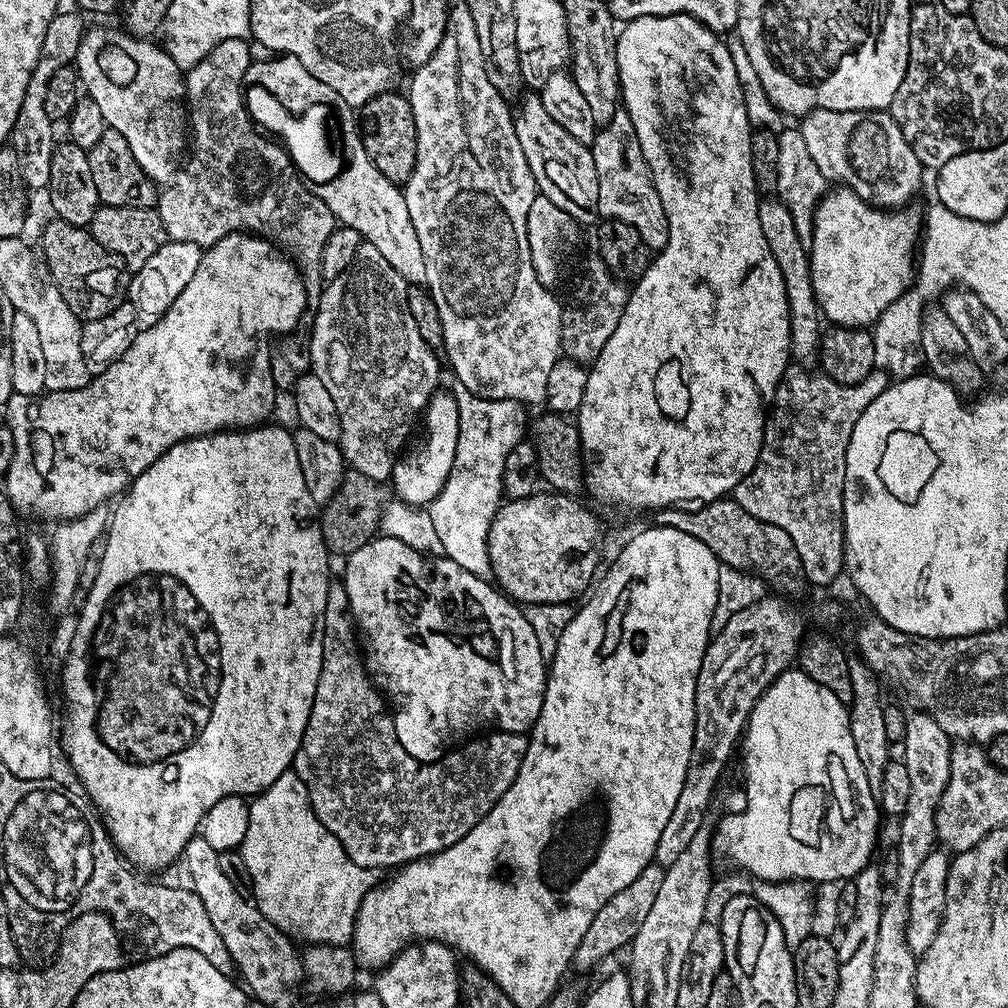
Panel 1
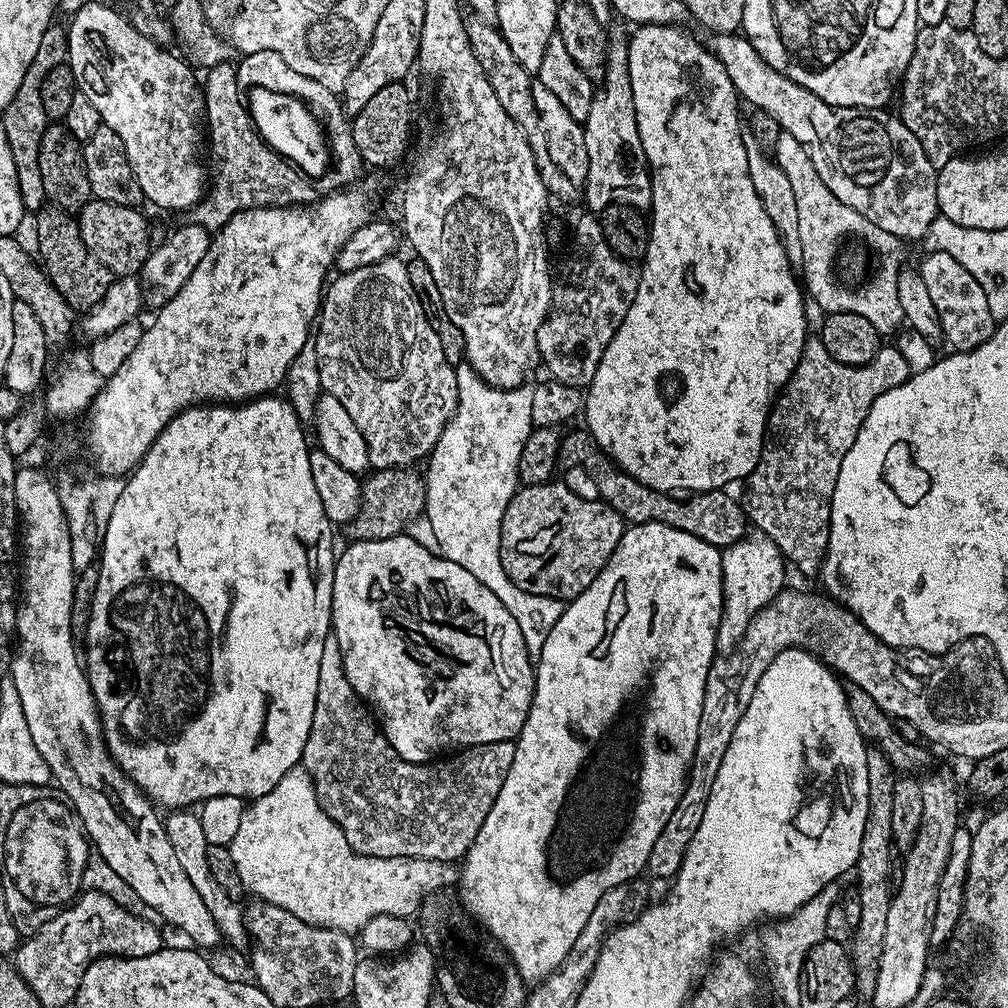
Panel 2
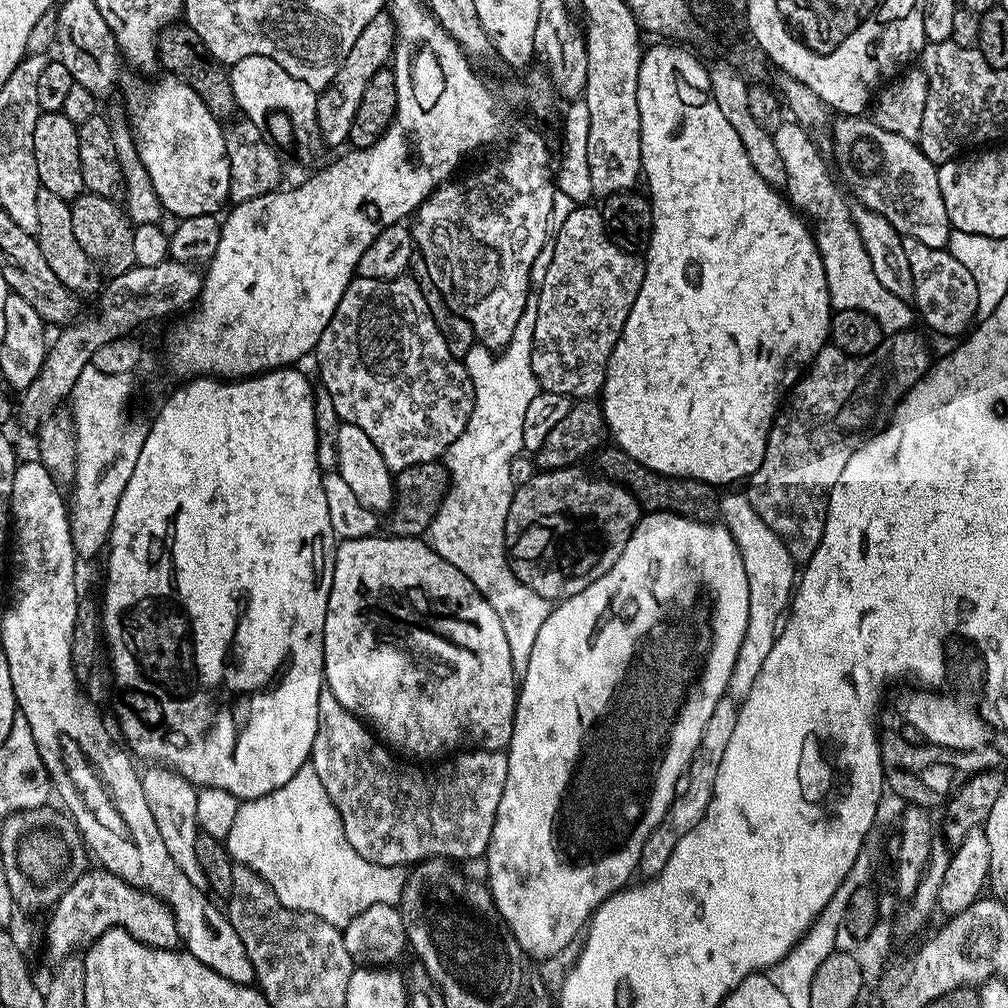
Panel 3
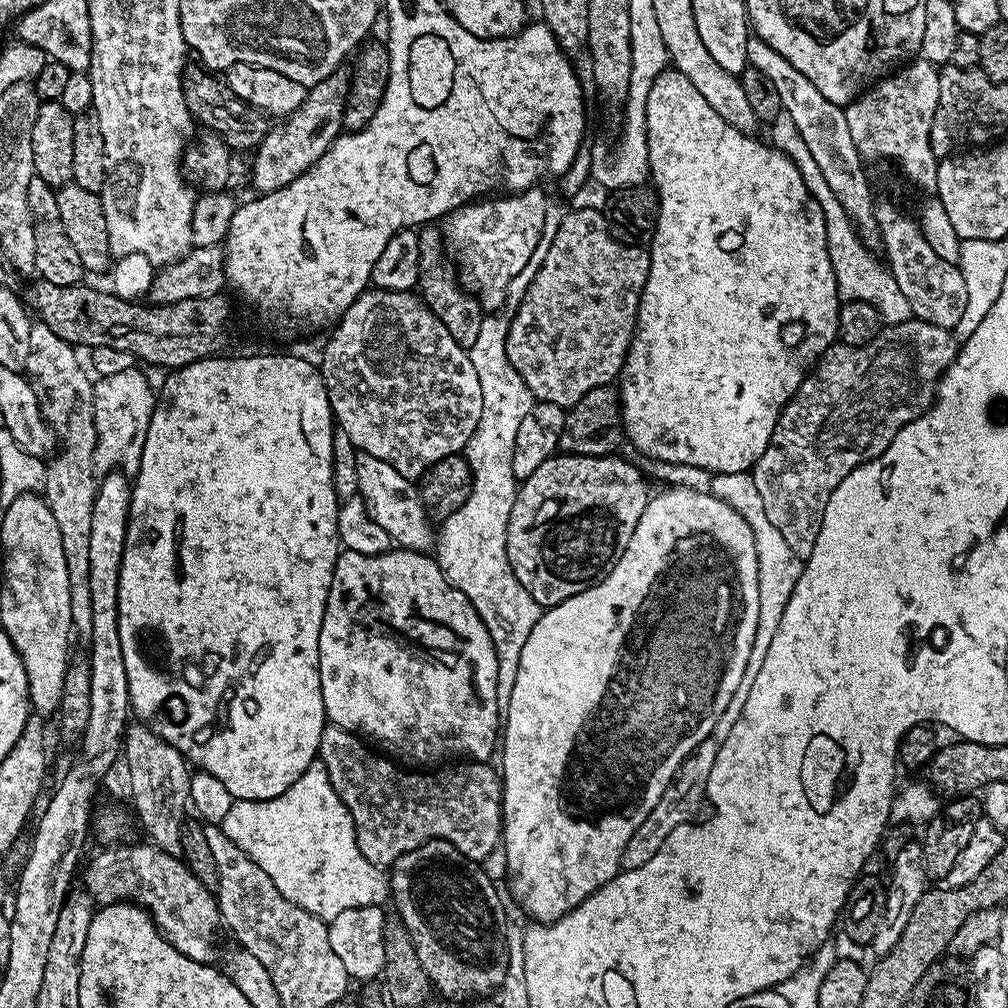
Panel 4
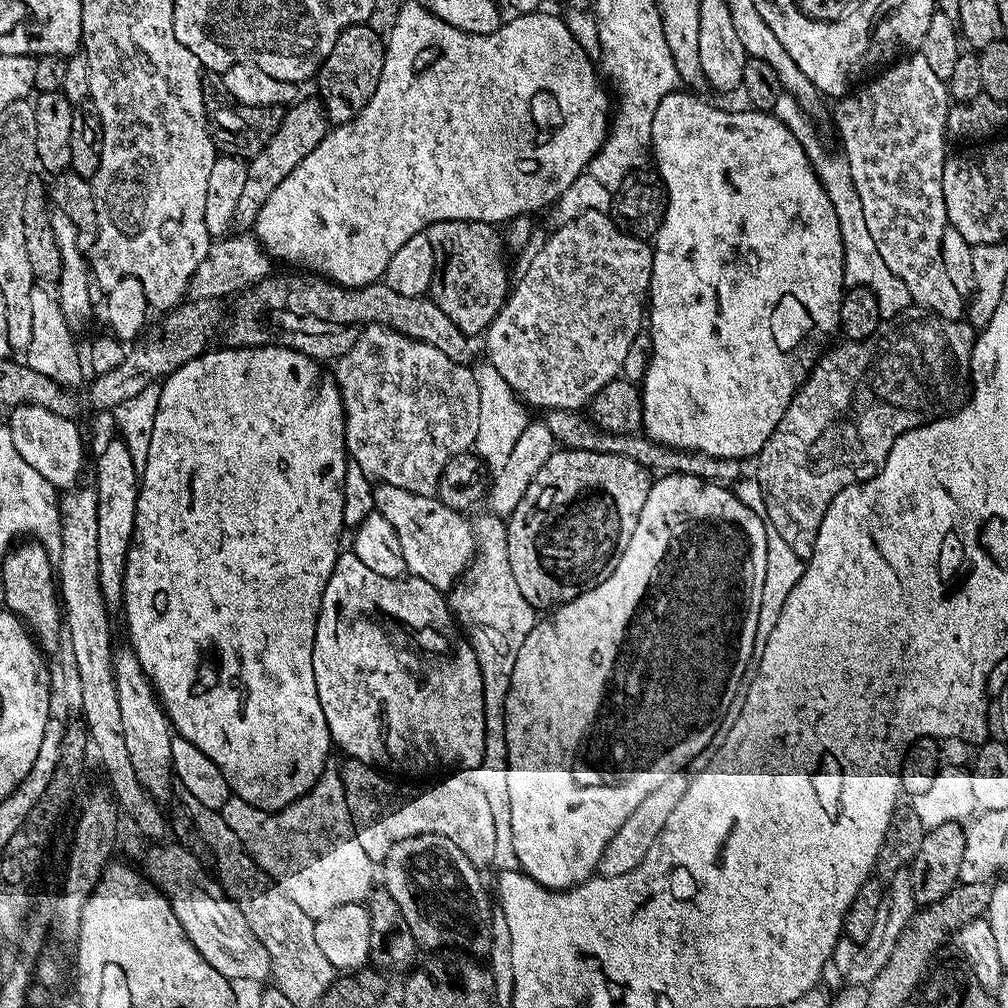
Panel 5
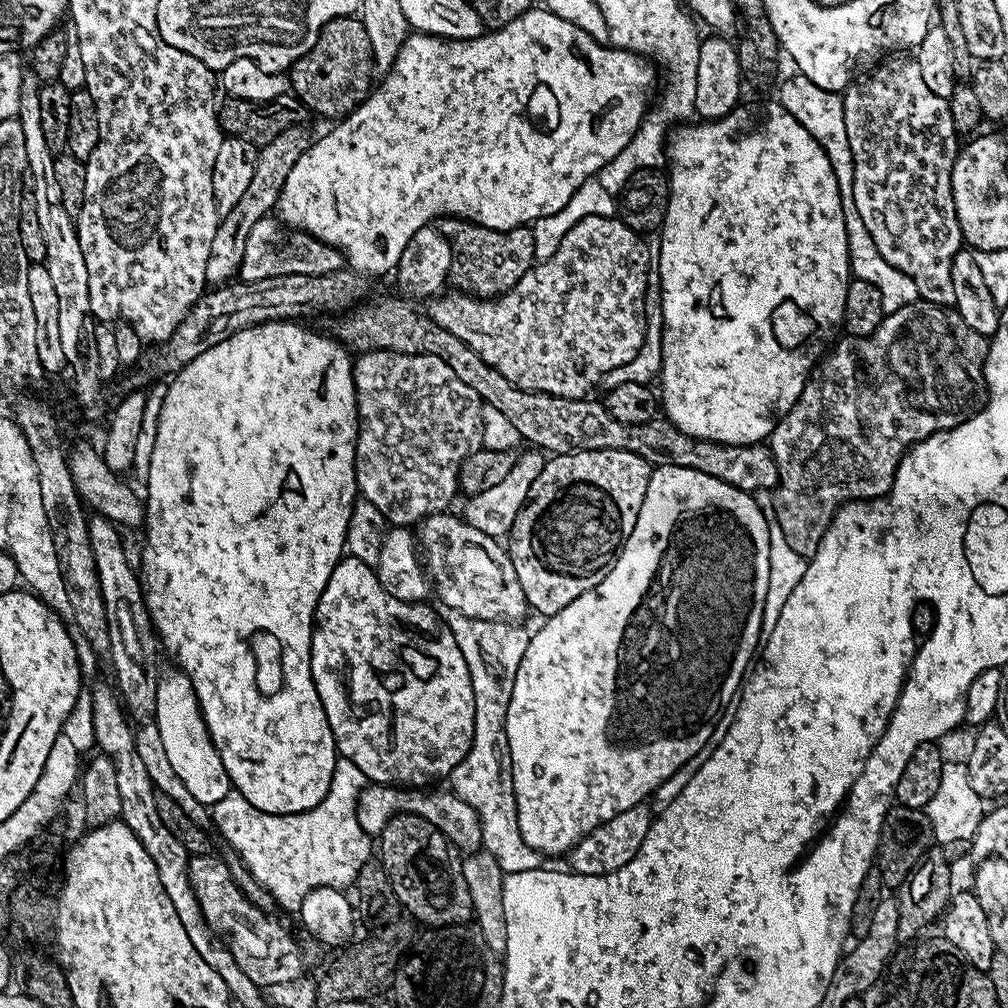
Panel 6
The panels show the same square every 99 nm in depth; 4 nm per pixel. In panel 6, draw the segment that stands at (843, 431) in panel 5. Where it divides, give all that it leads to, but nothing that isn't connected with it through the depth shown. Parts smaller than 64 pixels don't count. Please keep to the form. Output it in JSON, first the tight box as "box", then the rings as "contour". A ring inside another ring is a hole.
{"box":[770,299,989,558],"contour":[[[919,299],[910,306],[902,306],[902,310],[887,313],[878,330],[874,330],[874,334],[848,336],[843,339],[837,339],[831,351],[812,369],[798,402],[794,402],[791,410],[775,421],[770,437],[770,447],[780,475],[780,482],[774,489],[774,518],[782,534],[786,534],[786,542],[790,542],[790,546],[794,546],[794,550],[798,550],[798,554],[806,558],[811,558],[816,553],[822,542],[822,534],[826,534],[834,514],[842,505],[854,500],[876,500],[879,496],[884,496],[892,489],[902,458],[918,441],[933,436],[935,432],[949,432],[954,426],[969,420],[975,412],[980,412],[988,402],[984,363],[988,353],[989,337],[978,334],[978,330],[970,330],[970,326],[966,326],[966,322],[962,322],[962,318],[954,310],[939,304],[931,304],[929,300]]]}

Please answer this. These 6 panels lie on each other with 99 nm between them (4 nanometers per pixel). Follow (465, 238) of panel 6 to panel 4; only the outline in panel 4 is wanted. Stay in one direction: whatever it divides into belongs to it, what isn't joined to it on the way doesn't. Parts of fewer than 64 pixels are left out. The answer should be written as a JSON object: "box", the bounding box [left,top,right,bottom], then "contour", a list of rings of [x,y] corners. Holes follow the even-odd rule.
{"box":[418,226,485,350],"contour":[[[424,226],[419,229],[418,235],[420,238],[419,295],[428,309],[436,315],[438,322],[442,322],[446,330],[450,330],[450,338],[454,338],[454,342],[458,342],[458,346],[466,350],[472,348],[478,338],[478,330],[482,330],[484,325],[485,313],[481,309],[480,301],[473,293],[462,287],[457,269],[453,267],[446,255],[441,229],[436,226]]]}

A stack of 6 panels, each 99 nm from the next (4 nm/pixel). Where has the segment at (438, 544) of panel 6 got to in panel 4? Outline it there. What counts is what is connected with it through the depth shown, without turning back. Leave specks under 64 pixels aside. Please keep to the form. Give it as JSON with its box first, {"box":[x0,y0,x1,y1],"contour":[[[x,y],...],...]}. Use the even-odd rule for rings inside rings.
{"box":[357,455,434,552],"contour":[[[357,455],[358,496],[364,501],[366,510],[386,534],[390,534],[393,545],[408,548],[411,552],[425,552],[434,544],[434,524],[420,497],[420,489],[413,481],[394,470],[384,460],[373,456]]]}

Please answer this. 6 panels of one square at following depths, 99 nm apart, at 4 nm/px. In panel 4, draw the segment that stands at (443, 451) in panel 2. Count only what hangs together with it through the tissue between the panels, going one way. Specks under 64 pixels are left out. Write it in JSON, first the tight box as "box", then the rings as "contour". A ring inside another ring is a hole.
{"box":[434,310,541,709],"contour":[[[500,310],[484,317],[482,330],[478,330],[478,338],[472,348],[467,349],[468,357],[474,362],[474,370],[478,374],[478,382],[482,382],[482,418],[478,418],[478,426],[468,440],[466,459],[472,471],[472,489],[470,498],[454,510],[438,528],[438,539],[434,544],[434,559],[446,574],[448,581],[474,606],[474,610],[482,618],[490,638],[494,642],[494,650],[498,654],[498,706],[507,709],[510,702],[510,690],[514,690],[514,678],[518,678],[518,662],[522,658],[522,646],[526,646],[526,638],[530,638],[530,630],[538,622],[541,607],[534,598],[518,582],[514,570],[508,561],[506,550],[506,530],[510,522],[510,510],[514,510],[518,481],[512,472],[512,459],[518,438],[518,426],[522,426],[522,418],[530,414],[534,403],[532,391],[522,382],[518,370],[508,361],[506,354],[506,338],[510,316],[507,311]]]}

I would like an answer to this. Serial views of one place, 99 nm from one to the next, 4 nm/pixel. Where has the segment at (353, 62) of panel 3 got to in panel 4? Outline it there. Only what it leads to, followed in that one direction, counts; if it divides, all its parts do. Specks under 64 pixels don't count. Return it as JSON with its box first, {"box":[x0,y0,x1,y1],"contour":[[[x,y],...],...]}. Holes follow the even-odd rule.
{"box":[252,71,350,193],"contour":[[[347,71],[331,72],[322,82],[311,85],[304,93],[302,106],[298,106],[276,128],[273,127],[264,136],[261,144],[254,149],[256,158],[252,162],[252,184],[257,193],[273,192],[290,182],[294,182],[310,166],[330,150],[330,146],[342,135],[344,128],[344,111],[348,97],[348,82],[350,76]]]}

